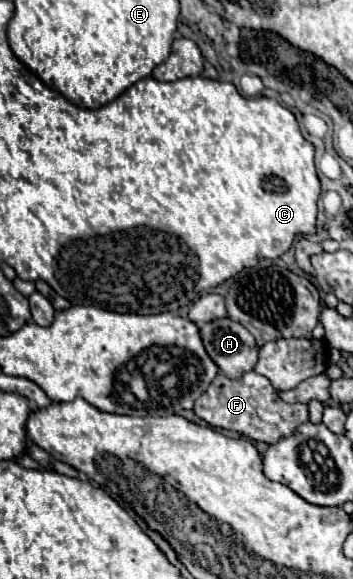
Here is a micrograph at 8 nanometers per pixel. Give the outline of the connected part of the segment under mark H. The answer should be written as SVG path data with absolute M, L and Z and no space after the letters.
M216 319L204 323L200 333L208 355L226 377L238 379L254 369L258 361L258 347L246 327L230 319Z

